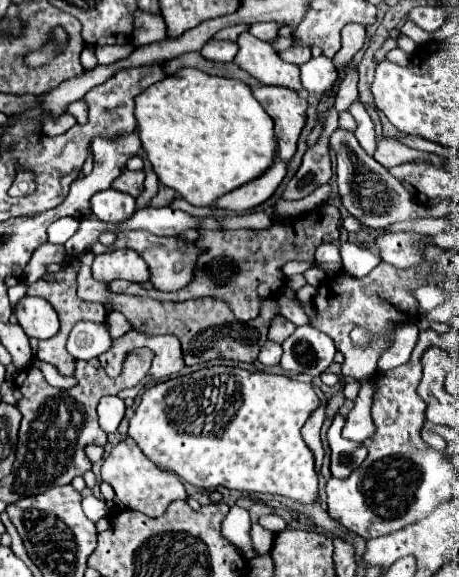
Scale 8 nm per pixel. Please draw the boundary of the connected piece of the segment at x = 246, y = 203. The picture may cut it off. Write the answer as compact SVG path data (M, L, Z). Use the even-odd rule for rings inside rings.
M277 158L275 164L261 178L249 182L247 186L241 186L239 190L233 190L231 194L221 196L215 202L215 206L221 210L231 210L235 214L243 214L243 212L263 204L265 200L269 200L283 178L285 178L285 164Z

